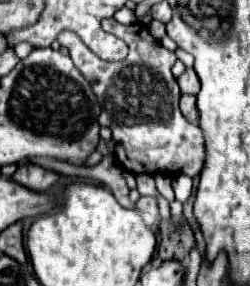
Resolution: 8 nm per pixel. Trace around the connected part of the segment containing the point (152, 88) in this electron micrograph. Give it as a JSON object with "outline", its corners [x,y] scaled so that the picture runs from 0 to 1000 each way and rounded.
{"outline":[[[416,66],[408,101],[512,150],[520,185],[488,220],[424,220],[392,206],[288,108],[240,115],[232,150],[272,164],[304,241],[320,241],[336,276],[368,297],[384,353],[408,374],[392,409],[400,444],[440,444],[472,570],[536,612],[728,605],[784,619],[816,570],[816,472],[808,451],[744,423],[712,381],[720,311],[680,248],[704,220],[704,192],[648,164],[568,80],[480,87],[464,66]]]}

